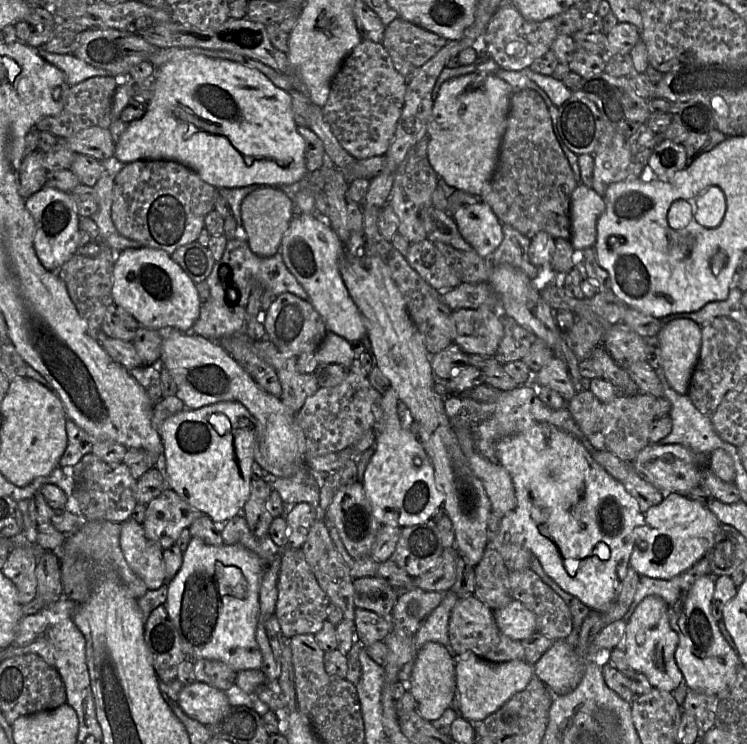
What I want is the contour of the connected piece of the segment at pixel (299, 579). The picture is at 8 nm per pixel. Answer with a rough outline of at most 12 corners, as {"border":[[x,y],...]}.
{"border":[[302,549],[281,551],[274,615],[285,637],[316,634],[329,598]]}

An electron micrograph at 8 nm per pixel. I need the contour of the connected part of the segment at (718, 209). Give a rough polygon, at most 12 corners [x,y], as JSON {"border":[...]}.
{"border":[[718,186],[696,197],[696,221],[718,227],[726,199]]}

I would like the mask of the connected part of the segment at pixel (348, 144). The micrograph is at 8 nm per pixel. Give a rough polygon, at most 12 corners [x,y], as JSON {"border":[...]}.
{"border":[[362,39],[322,110],[357,160],[386,154],[407,80]]}

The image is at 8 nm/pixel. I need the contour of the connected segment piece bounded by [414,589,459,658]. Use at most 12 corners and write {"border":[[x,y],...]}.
{"border":[[452,589],[414,636],[414,658],[427,642],[450,649],[448,623],[458,599]]}

